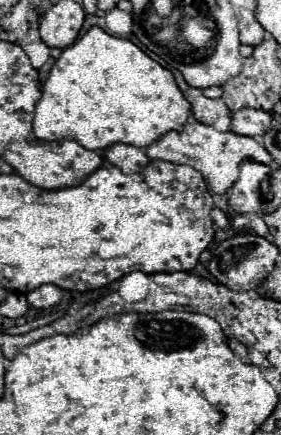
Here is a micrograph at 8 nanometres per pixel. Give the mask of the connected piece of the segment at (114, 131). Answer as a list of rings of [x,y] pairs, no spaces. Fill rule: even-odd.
[[[91,26],[73,44],[65,46],[61,56],[51,66],[49,76],[41,88],[41,98],[35,104],[33,134],[49,142],[59,142],[67,138],[79,140],[79,144],[89,150],[105,150],[115,142],[149,148],[167,132],[181,132],[187,116],[189,104],[181,96],[181,90],[177,88],[169,70],[161,68],[129,40],[111,36],[99,26]]]

